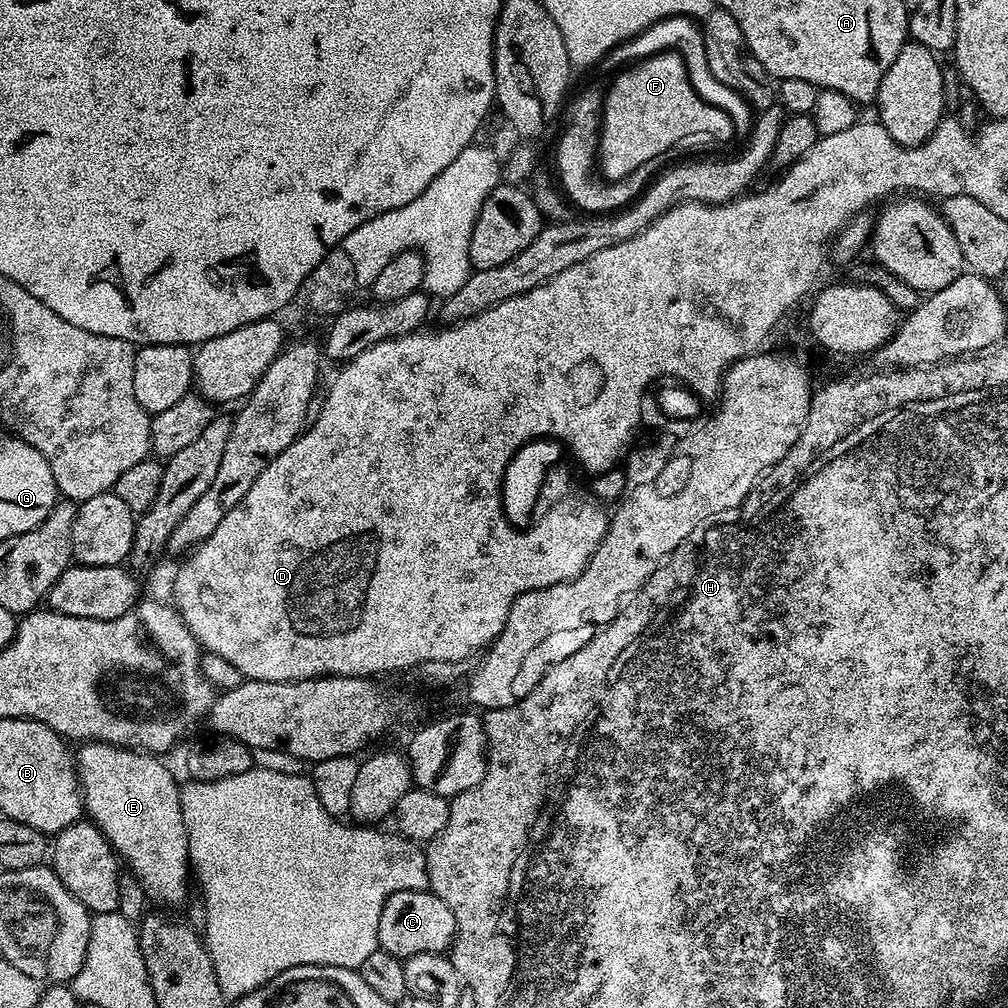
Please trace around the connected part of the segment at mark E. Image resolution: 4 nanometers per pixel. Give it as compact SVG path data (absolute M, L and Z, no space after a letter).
M84 742L75 749L74 763L76 775L80 778L82 789L82 808L87 819L91 820L101 834L112 844L112 851L123 858L130 867L131 875L144 889L149 901L161 900L164 904L176 904L188 892L188 872L190 876L190 857L188 854L188 831L184 825L184 815L180 805L181 785L176 784L172 772L163 764L159 755L121 748L119 744Z

